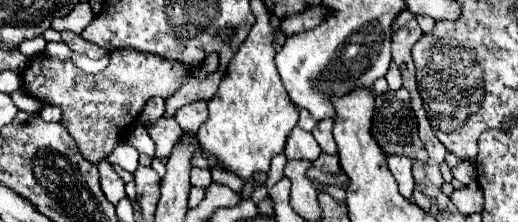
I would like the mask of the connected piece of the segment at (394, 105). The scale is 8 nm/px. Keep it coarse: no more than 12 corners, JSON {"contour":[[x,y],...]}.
{"contour":[[406,88],[376,96],[370,128],[386,154],[428,160]]}

